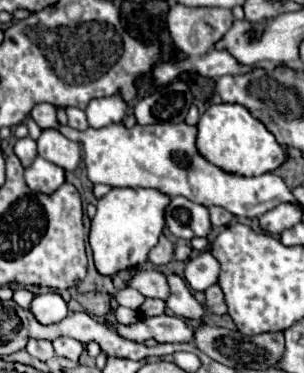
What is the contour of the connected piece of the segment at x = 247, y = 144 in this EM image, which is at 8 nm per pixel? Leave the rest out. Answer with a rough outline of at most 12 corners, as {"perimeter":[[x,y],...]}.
{"perimeter":[[213,104],[197,150],[217,168],[261,176],[285,162],[239,104]]}

